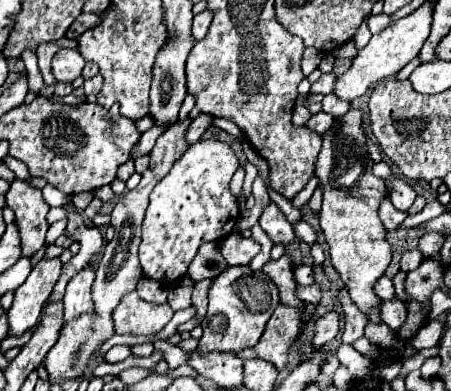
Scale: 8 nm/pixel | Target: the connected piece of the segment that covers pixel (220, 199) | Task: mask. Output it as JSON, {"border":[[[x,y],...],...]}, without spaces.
{"border":[[[198,140],[188,146],[172,170],[156,184],[142,222],[140,262],[146,276],[172,284],[186,274],[200,244],[226,238],[240,216],[238,200],[230,192],[230,180],[240,162],[234,150],[220,140]]]}

